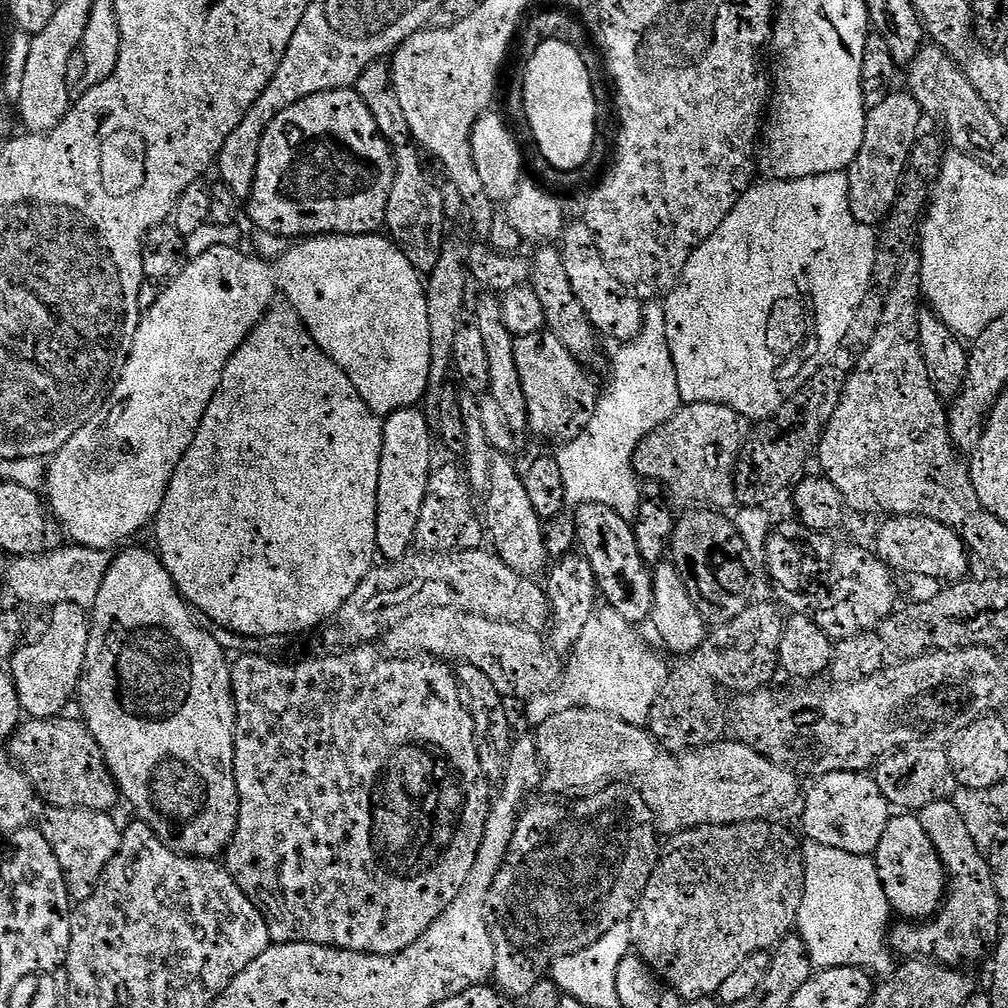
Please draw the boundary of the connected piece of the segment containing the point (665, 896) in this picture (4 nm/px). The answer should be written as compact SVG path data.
M751 820L748 824L712 824L709 826L709 828L690 828L687 832L675 833L675 835L669 839L672 841L669 842L668 849L666 849L665 852L663 849L662 855L656 861L656 868L652 872L650 882L646 886L646 890L642 894L642 898L636 903L636 909L634 910L634 914L632 915L632 919L630 921L631 947L634 949L635 955L640 957L640 959L642 959L644 963L646 963L649 968L651 968L656 973L656 975L658 975L660 980L662 980L664 984L668 986L668 988L675 991L684 1002L698 1000L704 997L715 997L717 993L719 993L722 984L726 982L726 978L730 977L730 974L733 974L734 970L736 970L738 966L742 964L742 962L746 961L746 958L755 954L755 952L762 952L771 949L773 946L779 944L785 936L789 935L789 933L793 931L794 925L796 923L796 915L798 914L798 906L800 905L800 899L804 893L804 857L802 855L801 849L798 847L798 844L796 848L795 838L792 837L786 829L779 828L778 825L772 823L776 822L769 822L768 820Z

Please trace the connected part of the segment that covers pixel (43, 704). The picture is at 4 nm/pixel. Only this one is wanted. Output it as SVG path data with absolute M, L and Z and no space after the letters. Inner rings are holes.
M56 604L49 616L42 639L20 648L10 662L10 675L15 682L21 711L27 717L38 720L59 717L70 698L75 697L89 644L90 620L85 609L76 604Z

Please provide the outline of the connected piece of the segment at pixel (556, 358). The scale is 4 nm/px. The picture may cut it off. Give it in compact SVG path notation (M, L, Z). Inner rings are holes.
M550 331L535 332L525 336L517 336L514 339L514 366L518 366L518 378L522 382L522 394L526 394L526 406L528 407L528 426L534 433L537 432L544 440L556 440L555 442L567 442L578 438L578 434L590 422L590 418L596 409L598 399L598 387L588 369L580 365L554 338Z

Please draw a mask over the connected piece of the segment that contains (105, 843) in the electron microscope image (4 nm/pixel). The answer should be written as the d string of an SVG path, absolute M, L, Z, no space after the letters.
M53 808L43 809L44 817L38 820L38 830L50 842L58 866L62 866L64 881L68 887L68 898L73 902L89 900L94 894L100 875L114 858L120 845L121 825L116 825L106 812L91 812L89 808Z

